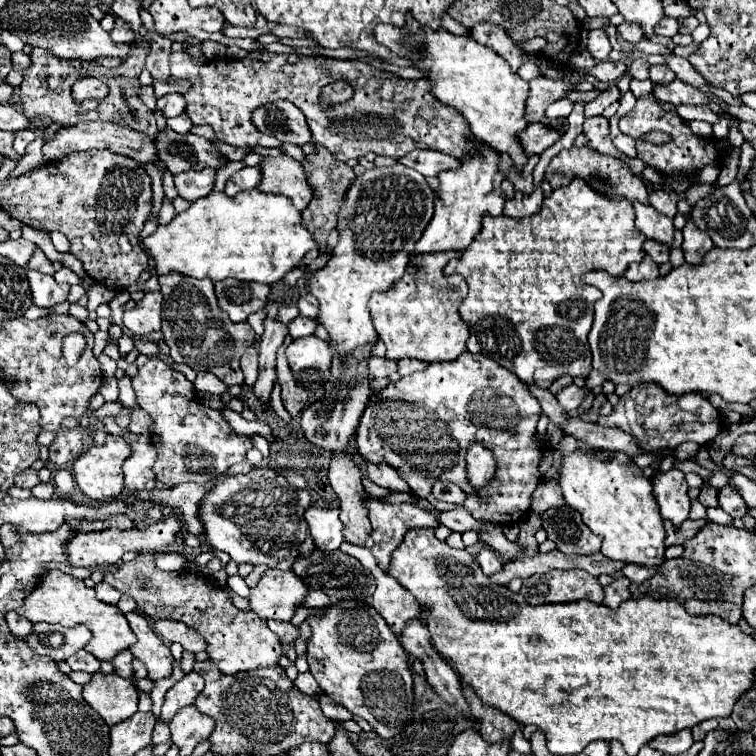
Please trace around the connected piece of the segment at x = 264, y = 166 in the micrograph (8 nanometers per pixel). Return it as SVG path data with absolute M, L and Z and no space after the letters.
M285 154L279 156L263 156L261 158L261 182L257 186L259 192L267 192L267 194L283 194L287 198L291 198L293 206L301 212L309 200L313 190L309 188L307 180L305 180L305 172L303 166Z

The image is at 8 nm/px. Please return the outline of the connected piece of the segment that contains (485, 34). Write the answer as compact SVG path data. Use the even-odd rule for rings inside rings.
M477 24L471 28L470 37L479 44L495 50L497 54L501 54L507 64L511 66L513 72L519 70L521 62L523 62L523 52L513 44L513 40L505 34L505 30L501 26L495 26L495 24Z

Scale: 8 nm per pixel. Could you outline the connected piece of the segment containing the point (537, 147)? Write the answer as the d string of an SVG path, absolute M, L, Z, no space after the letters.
M529 124L527 130L519 134L519 138L523 138L523 150L527 150L527 154L541 154L547 146L561 138L561 132L551 130L543 124Z

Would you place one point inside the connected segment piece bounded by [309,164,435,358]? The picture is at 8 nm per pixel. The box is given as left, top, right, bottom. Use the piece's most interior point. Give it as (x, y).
(385, 210)

